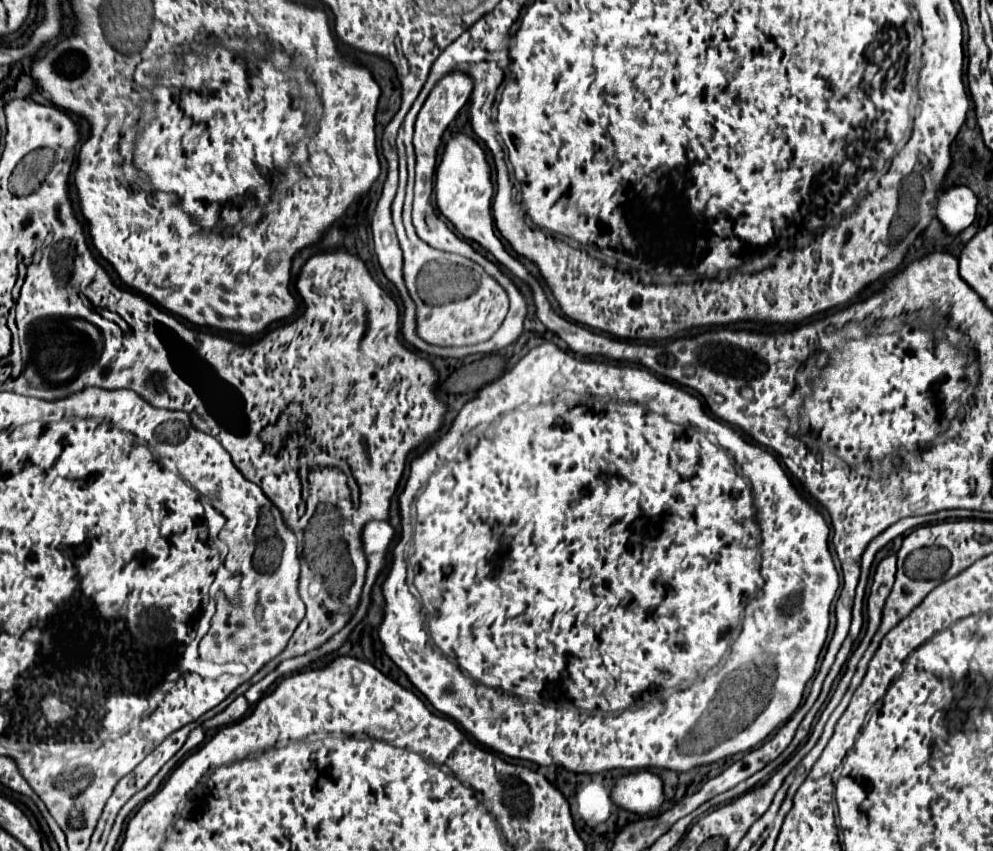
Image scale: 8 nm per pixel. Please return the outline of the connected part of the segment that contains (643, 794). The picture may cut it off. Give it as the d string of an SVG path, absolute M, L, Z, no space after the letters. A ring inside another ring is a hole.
M639 770L629 776L621 776L611 792L615 804L625 810L649 816L663 804L663 782L649 770Z

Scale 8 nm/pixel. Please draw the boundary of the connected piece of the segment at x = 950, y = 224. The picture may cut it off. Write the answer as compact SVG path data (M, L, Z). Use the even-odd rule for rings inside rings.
M951 186L939 196L937 218L943 224L945 232L955 236L975 220L977 198L967 186Z

